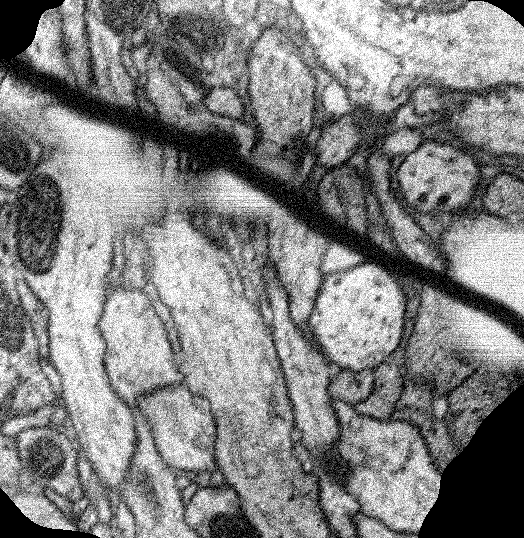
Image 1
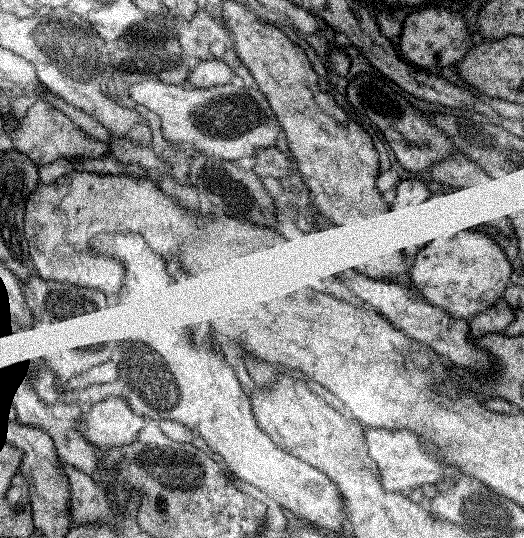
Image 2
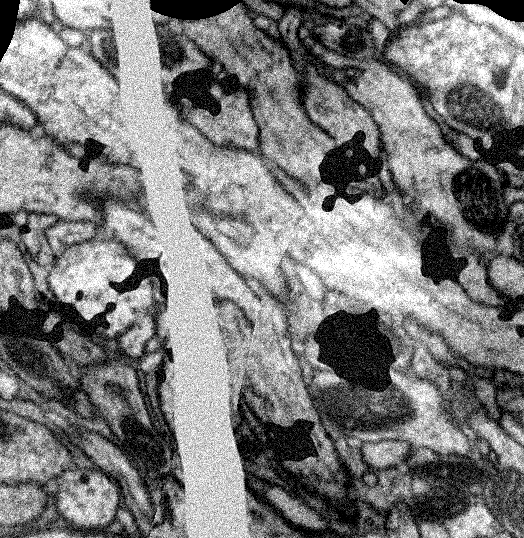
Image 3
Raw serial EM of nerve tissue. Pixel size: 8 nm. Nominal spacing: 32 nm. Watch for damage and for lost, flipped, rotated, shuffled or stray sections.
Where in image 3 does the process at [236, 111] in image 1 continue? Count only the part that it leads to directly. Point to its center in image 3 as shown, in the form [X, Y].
[385, 452]

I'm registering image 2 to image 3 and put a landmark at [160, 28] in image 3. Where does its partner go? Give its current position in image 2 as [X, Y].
[489, 531]

